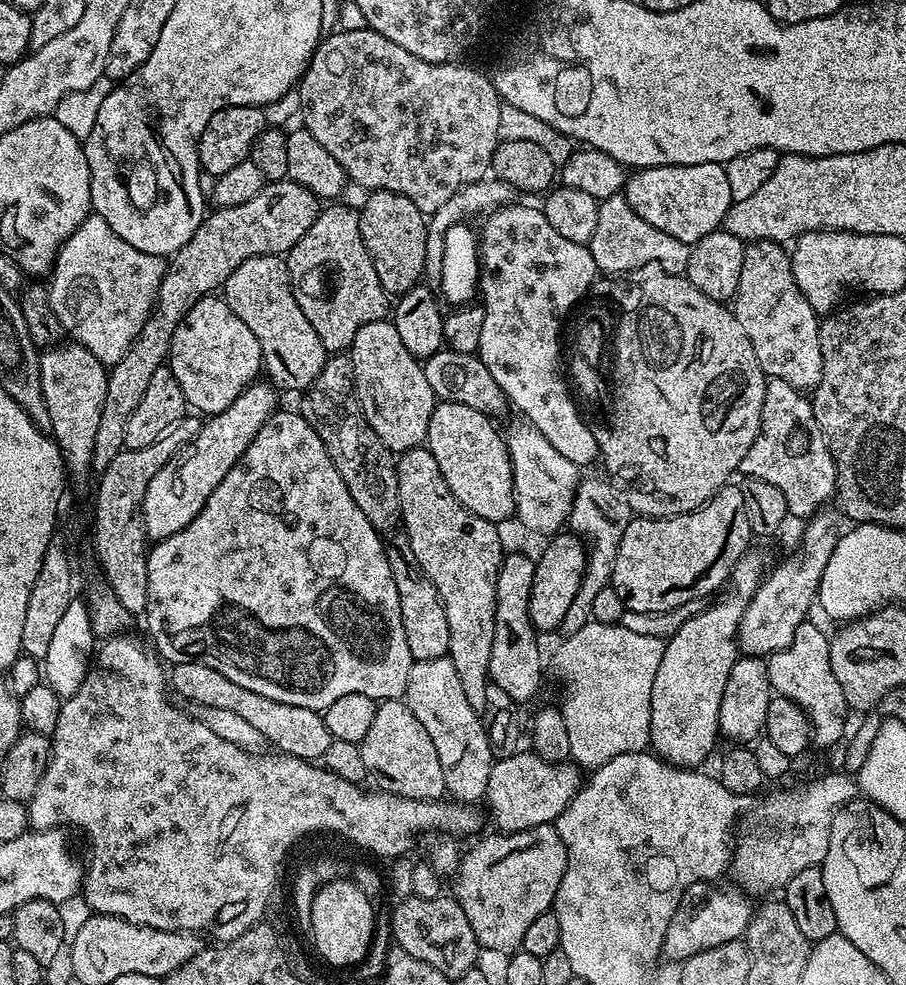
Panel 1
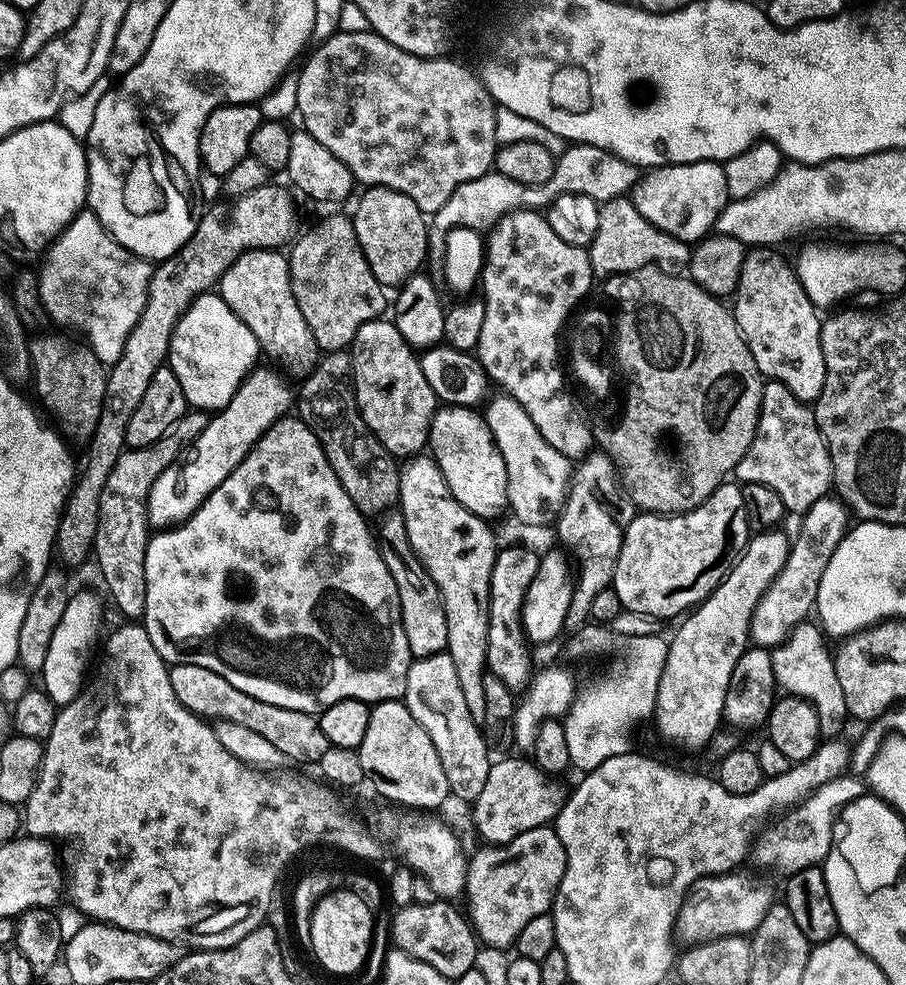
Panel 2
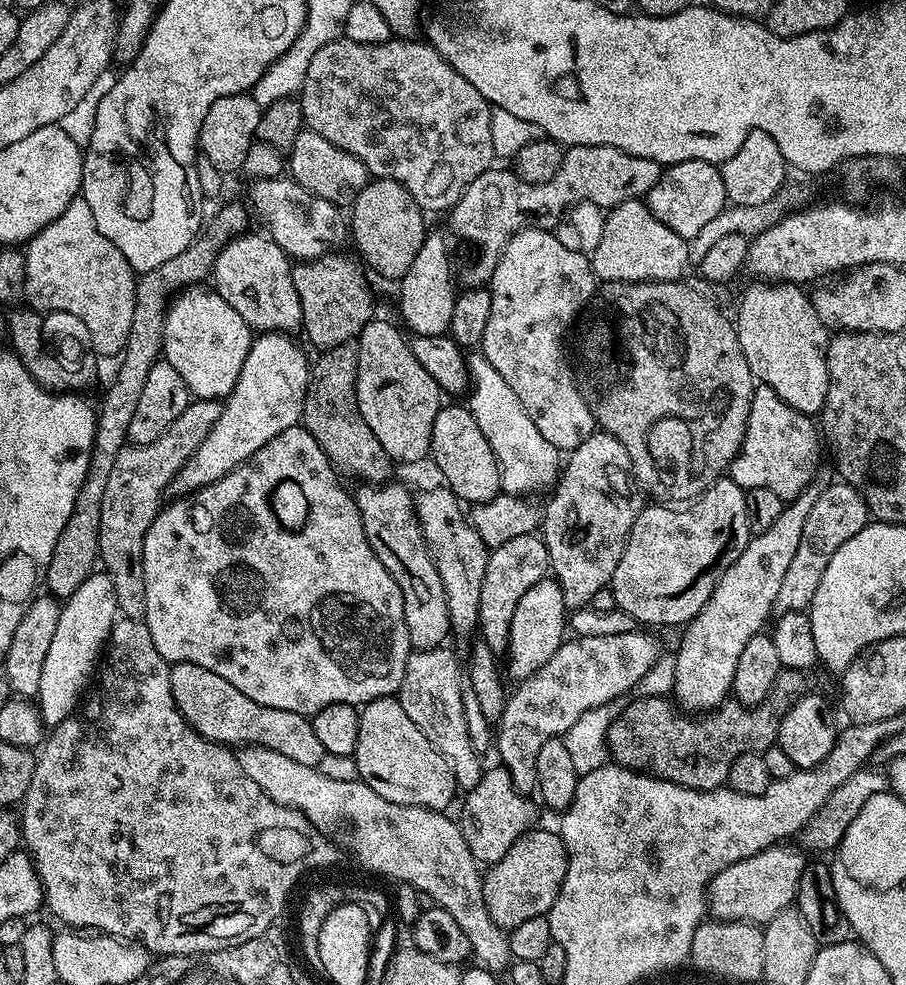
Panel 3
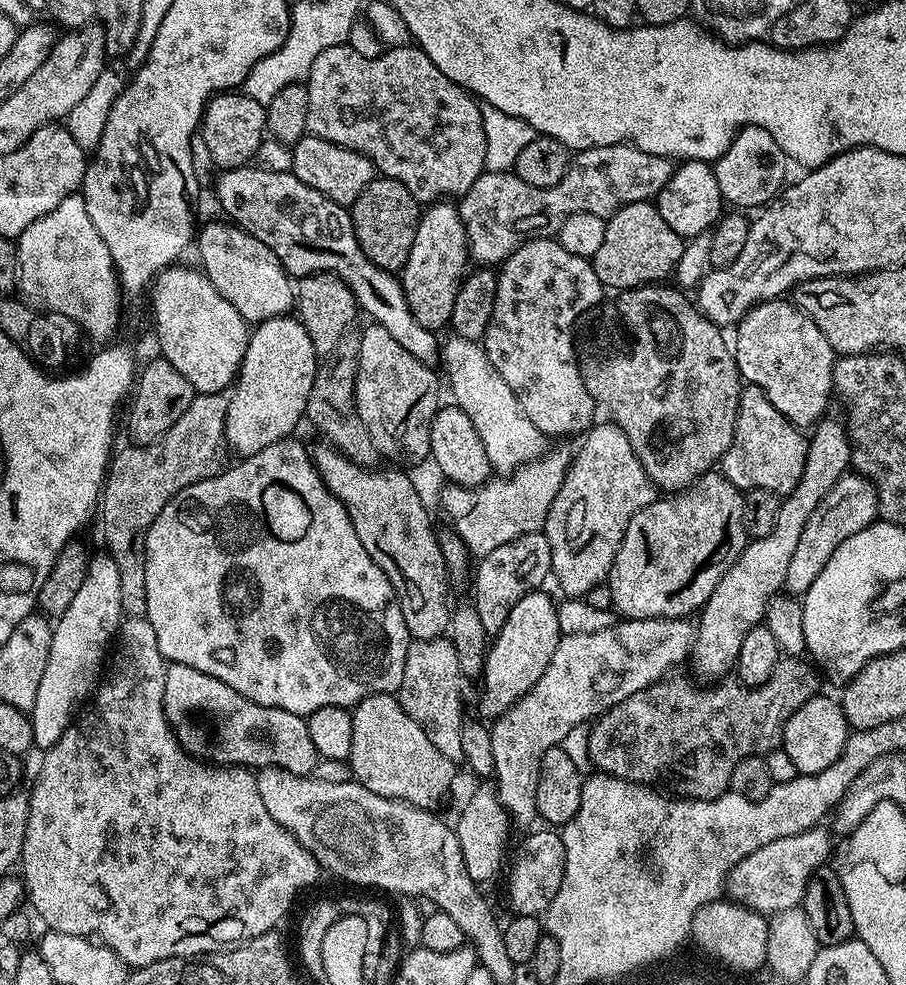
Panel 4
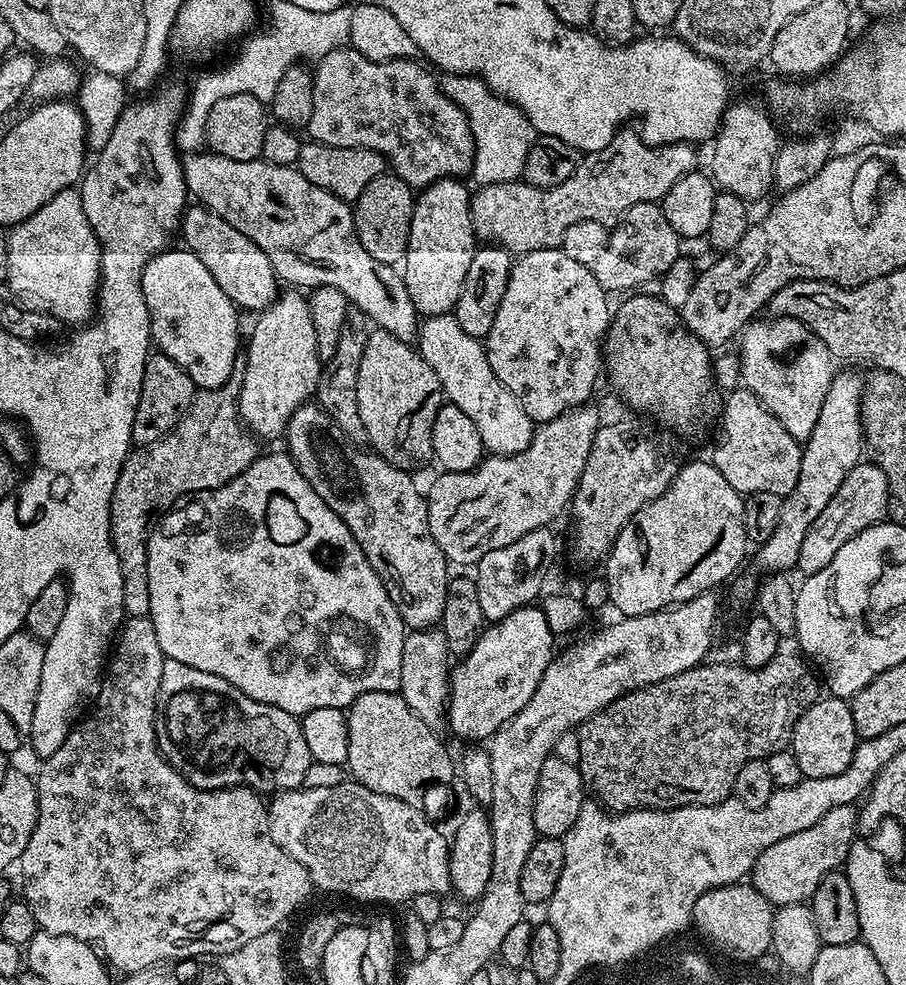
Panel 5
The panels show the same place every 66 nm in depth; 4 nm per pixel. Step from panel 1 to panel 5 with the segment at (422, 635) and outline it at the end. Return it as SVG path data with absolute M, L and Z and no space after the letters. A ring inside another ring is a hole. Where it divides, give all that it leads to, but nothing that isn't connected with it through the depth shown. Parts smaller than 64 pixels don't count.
M306 402L290 418L286 433L286 451L292 461L299 466L306 482L314 486L318 498L326 502L346 522L350 534L362 546L362 554L370 562L370 566L379 574L386 586L398 614L409 629L430 628L441 623L443 610L446 607L448 581L450 579L450 562L442 554L438 542L434 542L434 534L430 534L428 521L428 502L423 491L416 489L409 473L396 468L390 462L367 447L359 448L359 443L345 438L342 429L321 410L315 402Z

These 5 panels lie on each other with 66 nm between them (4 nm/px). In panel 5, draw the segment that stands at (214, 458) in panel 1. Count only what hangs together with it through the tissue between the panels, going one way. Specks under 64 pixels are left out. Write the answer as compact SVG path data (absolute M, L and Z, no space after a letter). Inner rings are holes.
M300 290L284 291L277 295L276 303L255 317L256 325L252 328L252 337L249 340L247 337L246 351L242 356L240 419L253 436L257 438L265 436L268 440L274 439L275 436L283 437L287 433L288 423L293 414L309 398L315 397L322 371L322 362L318 358L318 342L314 334L314 318L310 316L308 309L308 296Z

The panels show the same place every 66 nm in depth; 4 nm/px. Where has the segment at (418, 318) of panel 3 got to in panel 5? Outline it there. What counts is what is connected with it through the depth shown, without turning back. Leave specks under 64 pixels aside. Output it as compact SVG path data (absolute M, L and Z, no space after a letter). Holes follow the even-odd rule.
M459 179L439 180L415 197L410 218L410 242L404 255L404 285L414 302L417 316L447 316L455 309L470 258L478 247L476 231L470 218L472 198Z

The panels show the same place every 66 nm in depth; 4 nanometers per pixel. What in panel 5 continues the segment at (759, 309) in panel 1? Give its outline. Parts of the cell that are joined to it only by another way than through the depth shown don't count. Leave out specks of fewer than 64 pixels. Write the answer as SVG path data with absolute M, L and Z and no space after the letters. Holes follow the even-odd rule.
M789 316L757 318L744 329L740 340L739 379L786 426L795 440L805 441L818 422L818 413L834 375L834 358L826 350L826 342L818 338L802 322Z

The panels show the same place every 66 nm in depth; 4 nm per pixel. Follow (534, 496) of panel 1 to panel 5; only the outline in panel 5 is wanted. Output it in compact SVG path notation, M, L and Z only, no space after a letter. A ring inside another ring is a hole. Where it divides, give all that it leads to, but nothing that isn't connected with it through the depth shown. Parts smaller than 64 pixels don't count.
M455 315L447 316L430 316L421 323L418 333L418 351L423 360L438 374L440 389L443 390L447 403L458 406L462 414L474 422L474 427L478 430L478 438L482 438L485 449L494 456L513 456L522 450L526 450L532 441L534 431L534 421L522 410L518 398L498 382L494 370L490 370L488 365L488 356L484 353L484 346L481 341L476 340L462 326L458 326Z

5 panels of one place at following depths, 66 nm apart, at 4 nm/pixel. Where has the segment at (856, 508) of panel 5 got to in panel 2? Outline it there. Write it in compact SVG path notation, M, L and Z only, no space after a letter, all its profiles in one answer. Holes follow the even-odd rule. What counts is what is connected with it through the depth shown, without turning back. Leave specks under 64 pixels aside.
M829 494L814 502L799 517L800 529L791 537L786 566L774 578L772 585L762 594L752 615L750 640L757 648L773 649L783 644L796 624L807 621L813 615L818 598L818 582L826 571L826 562L842 542L850 527L850 509L843 500Z

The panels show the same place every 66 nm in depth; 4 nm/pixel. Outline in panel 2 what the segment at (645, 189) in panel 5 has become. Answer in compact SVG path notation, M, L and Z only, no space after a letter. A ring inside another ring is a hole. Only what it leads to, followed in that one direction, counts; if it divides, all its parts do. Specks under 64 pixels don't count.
M572 144L561 156L555 157L550 182L542 182L538 186L514 182L514 178L506 178L500 171L493 170L470 182L462 182L462 186L458 186L458 190L446 198L446 206L439 208L431 217L428 229L429 257L443 257L445 236L455 228L472 228L484 234L512 212L547 209L562 194L586 194L597 202L619 200L631 193L641 175L641 169L629 160L589 144Z

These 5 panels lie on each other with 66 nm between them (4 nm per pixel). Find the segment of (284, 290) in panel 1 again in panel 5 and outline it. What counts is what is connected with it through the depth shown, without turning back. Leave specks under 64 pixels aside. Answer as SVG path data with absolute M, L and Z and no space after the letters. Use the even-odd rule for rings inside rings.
M185 207L184 215L180 218L179 235L181 237L184 236L183 247L198 258L202 258L202 266L206 266L206 270L210 270L210 274L214 274L214 282L218 282L218 286L222 286L226 298L230 298L237 309L244 310L244 308L249 308L252 314L259 314L270 305L276 303L278 295L276 271L271 266L270 259L266 258L266 254L250 238L246 238L241 231L234 230L233 226L230 226L228 222L224 221L208 207L195 207Z

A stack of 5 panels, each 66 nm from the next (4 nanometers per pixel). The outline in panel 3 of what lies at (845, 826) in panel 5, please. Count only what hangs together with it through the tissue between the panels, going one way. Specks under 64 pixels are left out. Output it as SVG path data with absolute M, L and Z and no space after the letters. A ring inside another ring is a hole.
M781 842L758 854L750 854L750 858L742 858L742 862L726 866L726 870L719 872L708 883L707 911L718 920L745 920L748 924L763 926L770 923L779 912L793 907L806 856L799 847L788 846Z

